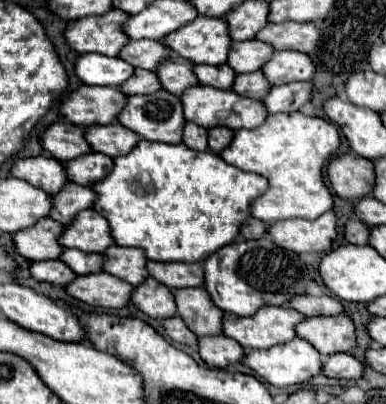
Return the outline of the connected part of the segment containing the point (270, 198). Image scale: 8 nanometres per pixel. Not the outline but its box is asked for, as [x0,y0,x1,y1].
[221,111,341,223]

